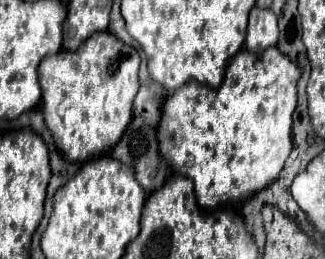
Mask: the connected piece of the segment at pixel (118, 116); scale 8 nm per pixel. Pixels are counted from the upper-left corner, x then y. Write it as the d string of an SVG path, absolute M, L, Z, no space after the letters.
M109 32L89 36L77 50L61 50L39 64L45 126L69 162L87 162L109 154L133 118L133 98L139 88L139 54Z

